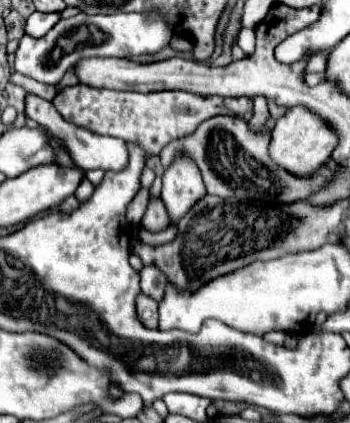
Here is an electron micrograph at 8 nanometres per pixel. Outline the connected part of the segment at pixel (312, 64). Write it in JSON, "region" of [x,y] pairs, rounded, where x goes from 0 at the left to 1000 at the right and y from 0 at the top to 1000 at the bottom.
{"region":[[[926,123],[897,125],[877,144],[871,177],[880,173],[923,170],[931,158],[934,128]]]}

